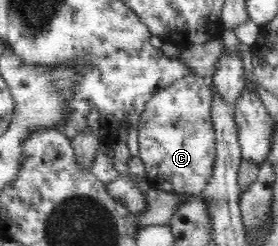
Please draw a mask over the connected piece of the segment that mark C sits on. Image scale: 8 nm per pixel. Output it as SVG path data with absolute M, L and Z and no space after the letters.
M188 75L159 89L148 101L137 123L140 161L144 163L149 185L171 194L200 194L206 189L215 167L217 141L212 125L212 81Z

